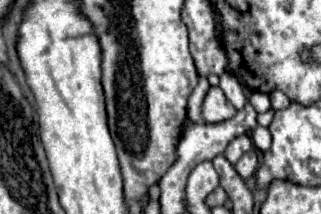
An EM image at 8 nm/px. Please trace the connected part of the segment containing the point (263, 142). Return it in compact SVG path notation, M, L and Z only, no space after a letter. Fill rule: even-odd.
M258 124L258 126L252 130L252 142L258 144L258 150L268 150L268 148L270 148L270 142L272 142L272 136L270 136L268 128L264 128L264 126Z

